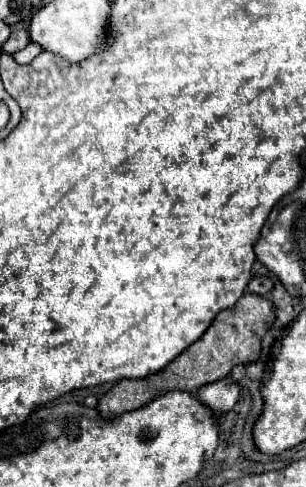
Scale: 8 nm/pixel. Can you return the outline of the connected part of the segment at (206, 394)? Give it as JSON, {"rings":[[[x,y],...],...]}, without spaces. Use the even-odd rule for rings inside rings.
{"rings":[[[227,375],[225,379],[219,379],[215,383],[209,383],[209,385],[201,387],[197,397],[205,405],[209,405],[215,413],[227,413],[239,401],[241,385],[231,375]]]}

